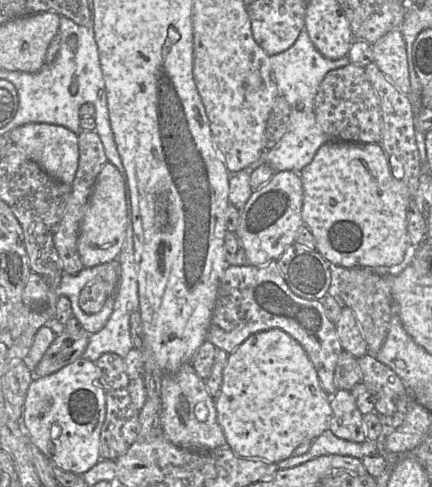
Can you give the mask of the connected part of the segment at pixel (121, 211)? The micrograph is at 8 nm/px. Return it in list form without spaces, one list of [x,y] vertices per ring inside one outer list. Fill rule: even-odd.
[[[107,161],[98,174],[79,227],[77,249],[84,267],[94,267],[118,258],[126,238],[127,222],[124,182],[118,169]]]

